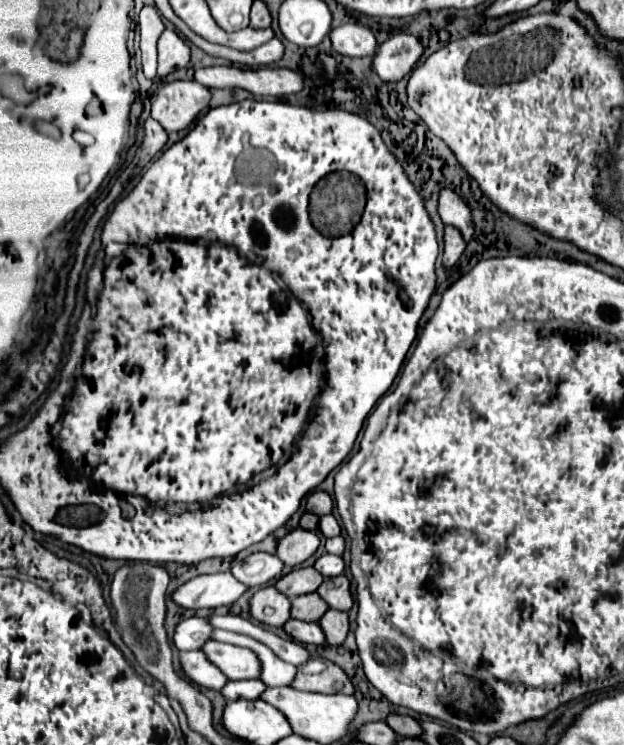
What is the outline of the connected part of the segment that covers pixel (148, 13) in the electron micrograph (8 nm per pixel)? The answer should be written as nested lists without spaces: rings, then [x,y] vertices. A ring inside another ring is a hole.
[[[144,6],[140,12],[140,50],[142,50],[142,66],[146,78],[156,78],[156,42],[164,30],[164,22],[154,6]]]

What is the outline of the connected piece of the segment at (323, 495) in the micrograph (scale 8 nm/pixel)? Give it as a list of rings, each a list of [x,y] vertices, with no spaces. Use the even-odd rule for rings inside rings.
[[[316,490],[308,496],[308,506],[306,506],[310,512],[318,514],[318,516],[324,516],[324,514],[330,514],[332,508],[334,508],[334,502],[332,502],[332,496],[324,490]]]

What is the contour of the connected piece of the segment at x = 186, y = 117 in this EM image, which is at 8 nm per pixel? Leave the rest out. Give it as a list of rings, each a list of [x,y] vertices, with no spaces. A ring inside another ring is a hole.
[[[194,80],[168,82],[152,104],[152,118],[160,120],[168,132],[180,132],[196,122],[198,114],[210,104],[210,98],[210,90]]]

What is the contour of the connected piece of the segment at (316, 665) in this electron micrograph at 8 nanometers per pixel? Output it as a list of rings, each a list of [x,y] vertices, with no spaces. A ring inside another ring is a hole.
[[[314,656],[304,666],[300,666],[296,682],[292,682],[292,686],[296,690],[320,694],[354,694],[356,690],[348,674],[340,666],[322,656]]]

